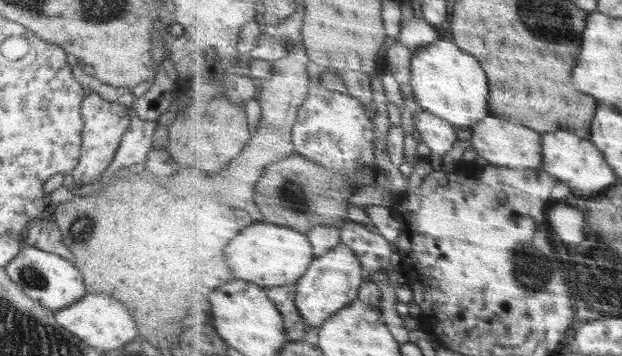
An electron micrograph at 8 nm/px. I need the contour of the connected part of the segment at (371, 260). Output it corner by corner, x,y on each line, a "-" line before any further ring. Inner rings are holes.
352,219
346,221
346,225
341,228
341,231
342,242
355,249
366,273
391,269
394,249
385,235
379,231
374,233
368,227
356,223

